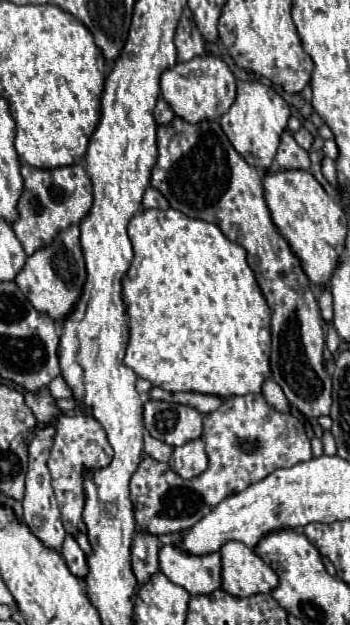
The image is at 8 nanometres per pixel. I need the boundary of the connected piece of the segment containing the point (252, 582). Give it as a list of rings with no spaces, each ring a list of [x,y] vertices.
[[[225,542],[221,554],[221,588],[233,596],[247,598],[261,592],[271,592],[279,578],[277,574],[243,542]]]

